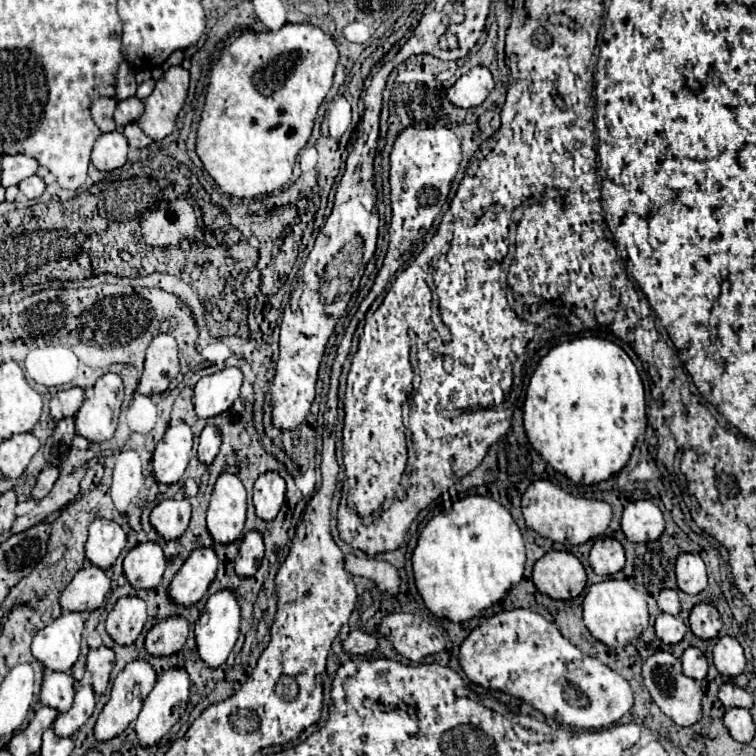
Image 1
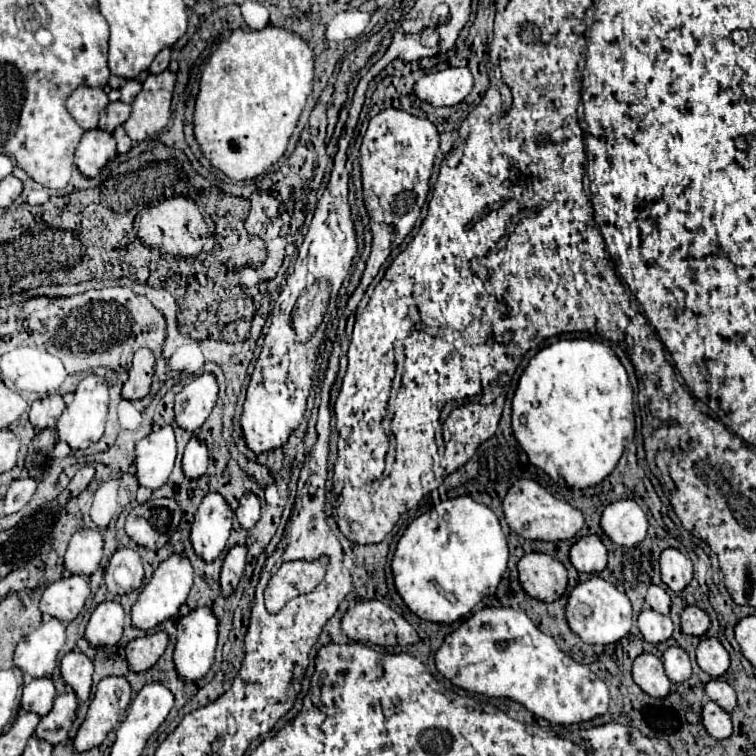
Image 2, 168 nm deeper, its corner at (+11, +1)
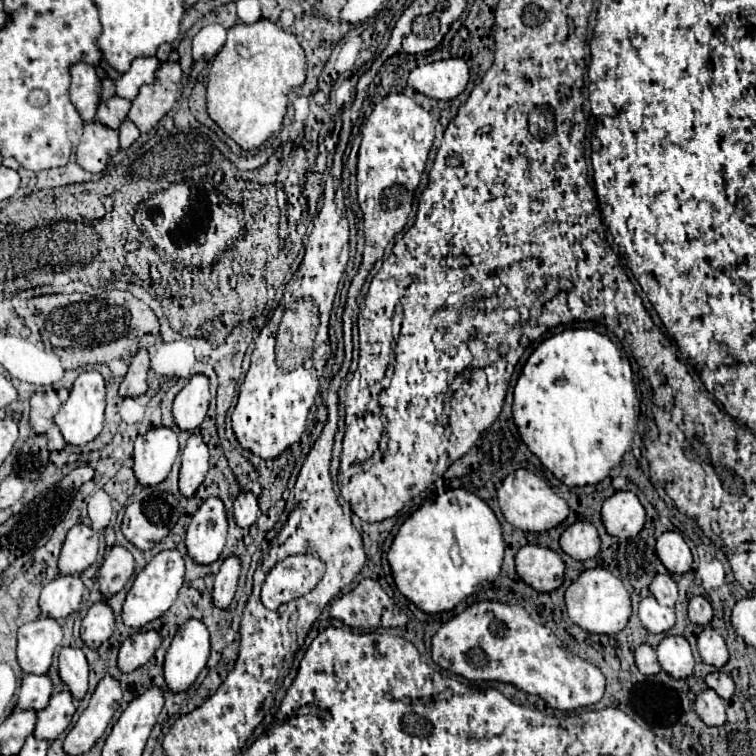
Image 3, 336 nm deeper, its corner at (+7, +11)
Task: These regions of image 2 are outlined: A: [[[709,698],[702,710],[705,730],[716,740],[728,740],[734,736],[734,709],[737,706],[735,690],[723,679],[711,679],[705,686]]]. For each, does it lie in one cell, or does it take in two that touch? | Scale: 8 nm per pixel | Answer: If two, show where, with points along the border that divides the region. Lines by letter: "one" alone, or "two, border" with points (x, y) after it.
A: two, border (709, 700), (714, 701), (732, 714)

